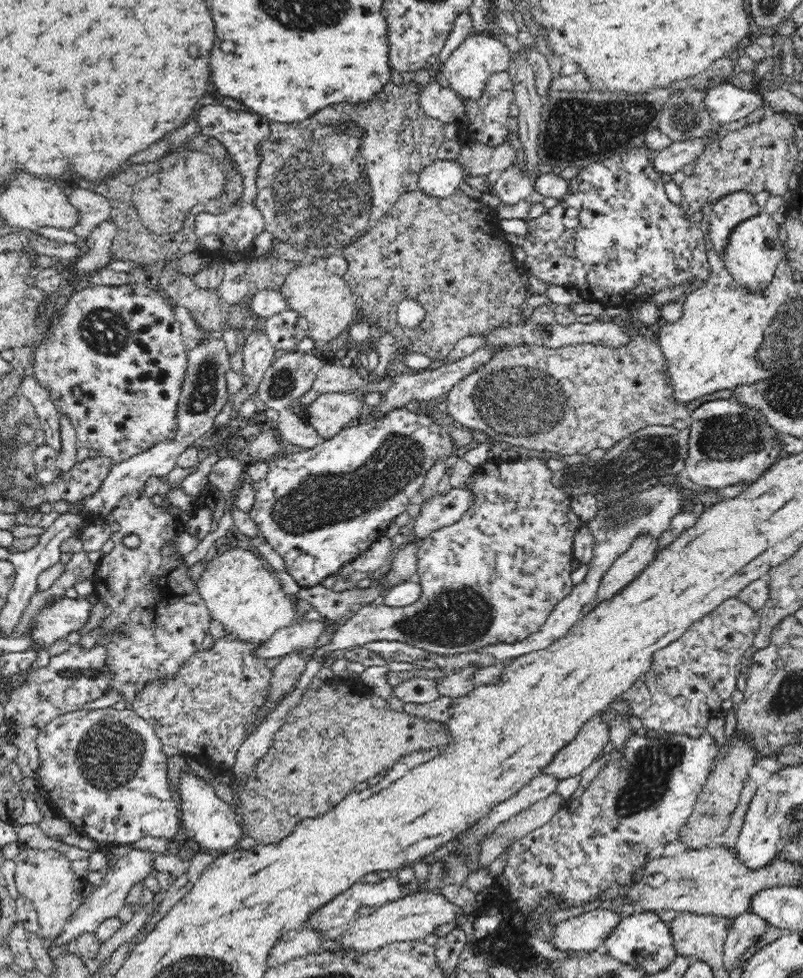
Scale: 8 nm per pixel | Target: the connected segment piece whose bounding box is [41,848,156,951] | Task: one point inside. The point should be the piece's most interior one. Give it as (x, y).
(109, 898)

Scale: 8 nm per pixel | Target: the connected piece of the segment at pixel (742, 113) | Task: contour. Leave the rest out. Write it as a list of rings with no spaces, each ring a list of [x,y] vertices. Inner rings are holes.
[[[722,82],[706,89],[703,106],[709,118],[717,125],[746,118],[760,106],[766,108],[760,90],[742,90],[729,82]]]

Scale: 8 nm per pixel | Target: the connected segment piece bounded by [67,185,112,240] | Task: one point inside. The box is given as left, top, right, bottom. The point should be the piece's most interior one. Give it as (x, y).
(93, 209)

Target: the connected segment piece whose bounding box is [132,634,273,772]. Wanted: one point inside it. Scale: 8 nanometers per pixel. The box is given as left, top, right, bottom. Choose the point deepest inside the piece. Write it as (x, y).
(203, 713)

